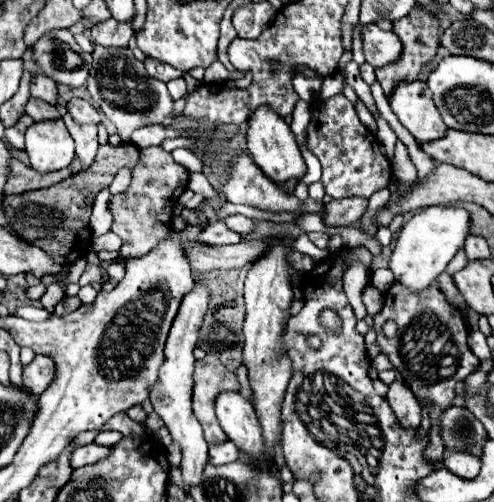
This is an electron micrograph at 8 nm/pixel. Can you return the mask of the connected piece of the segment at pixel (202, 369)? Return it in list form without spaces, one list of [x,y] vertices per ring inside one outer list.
[[[207,354],[205,360],[197,360],[193,372],[193,414],[201,422],[207,442],[221,442],[227,438],[217,422],[213,406],[217,394],[223,390],[239,390],[237,376],[211,354]]]

